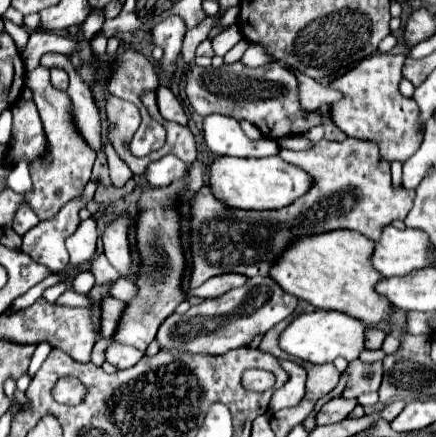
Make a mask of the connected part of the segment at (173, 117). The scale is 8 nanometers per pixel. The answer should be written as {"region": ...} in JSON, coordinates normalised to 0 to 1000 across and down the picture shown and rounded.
{"region":[[[383,199],[360,204],[360,245],[378,277],[401,277],[411,286],[429,286],[429,263],[424,263],[415,236]]]}

